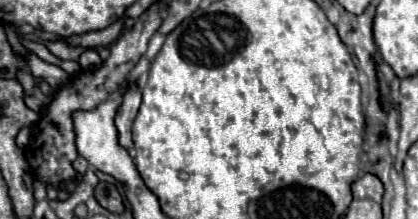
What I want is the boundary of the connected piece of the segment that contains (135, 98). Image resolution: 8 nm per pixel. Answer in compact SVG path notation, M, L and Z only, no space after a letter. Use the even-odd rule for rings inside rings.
M133 86L125 98L123 98L123 104L115 116L115 126L117 126L117 134L119 134L119 144L125 148L125 150L133 150L133 140L131 140L131 126L133 126L133 120L137 116L137 110L139 110L139 104L141 104L141 90L137 86Z

